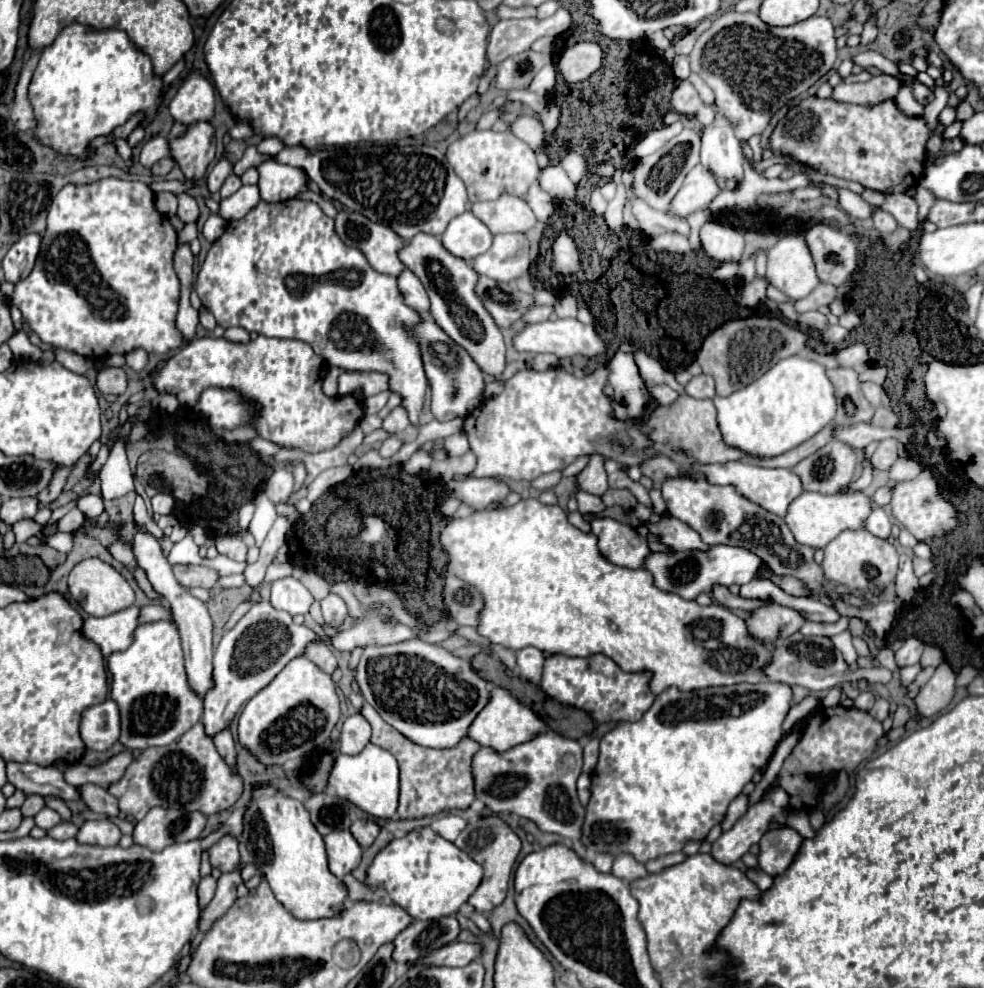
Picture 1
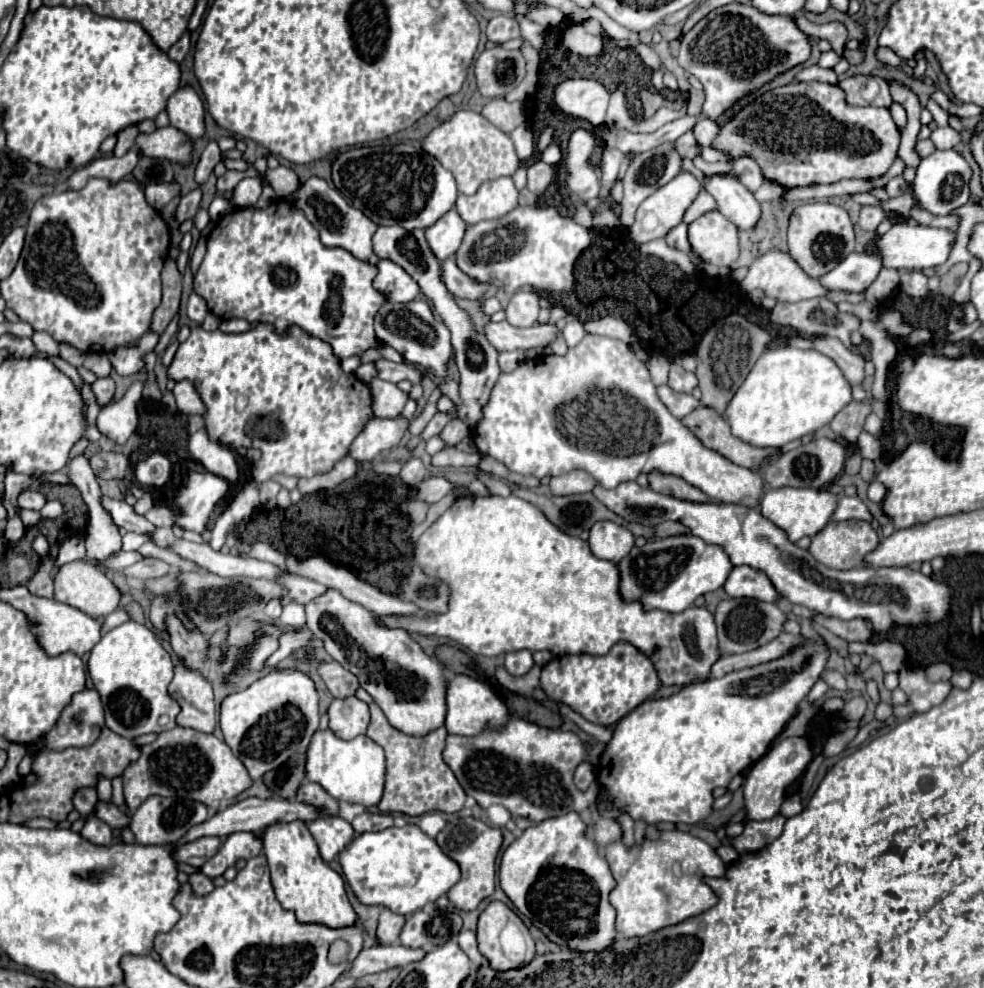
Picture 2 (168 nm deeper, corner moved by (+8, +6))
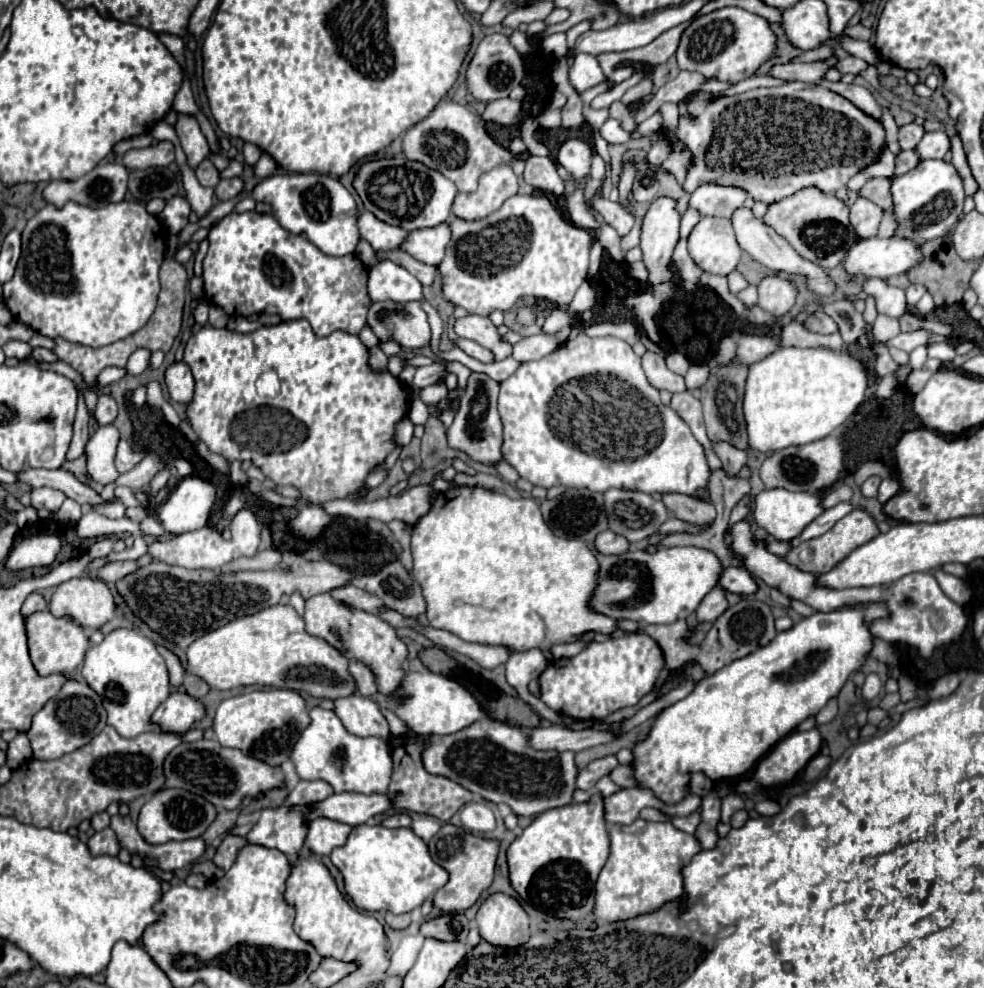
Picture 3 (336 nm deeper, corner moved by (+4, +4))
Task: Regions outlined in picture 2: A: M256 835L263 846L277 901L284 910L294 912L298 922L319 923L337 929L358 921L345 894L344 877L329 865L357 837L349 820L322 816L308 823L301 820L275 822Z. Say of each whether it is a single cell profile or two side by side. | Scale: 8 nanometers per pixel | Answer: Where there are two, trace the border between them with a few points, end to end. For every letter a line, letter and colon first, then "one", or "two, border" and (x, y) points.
A: two, border (308, 823), (307, 829), (316, 844), (318, 853), (328, 864)

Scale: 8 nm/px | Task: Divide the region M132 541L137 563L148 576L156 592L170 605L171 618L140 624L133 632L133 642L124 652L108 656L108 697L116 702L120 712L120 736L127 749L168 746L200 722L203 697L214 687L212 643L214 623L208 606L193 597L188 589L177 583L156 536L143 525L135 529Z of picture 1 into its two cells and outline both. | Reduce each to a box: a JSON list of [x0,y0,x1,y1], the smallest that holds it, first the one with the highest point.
[[132,525,214,698],[105,618,204,751]]

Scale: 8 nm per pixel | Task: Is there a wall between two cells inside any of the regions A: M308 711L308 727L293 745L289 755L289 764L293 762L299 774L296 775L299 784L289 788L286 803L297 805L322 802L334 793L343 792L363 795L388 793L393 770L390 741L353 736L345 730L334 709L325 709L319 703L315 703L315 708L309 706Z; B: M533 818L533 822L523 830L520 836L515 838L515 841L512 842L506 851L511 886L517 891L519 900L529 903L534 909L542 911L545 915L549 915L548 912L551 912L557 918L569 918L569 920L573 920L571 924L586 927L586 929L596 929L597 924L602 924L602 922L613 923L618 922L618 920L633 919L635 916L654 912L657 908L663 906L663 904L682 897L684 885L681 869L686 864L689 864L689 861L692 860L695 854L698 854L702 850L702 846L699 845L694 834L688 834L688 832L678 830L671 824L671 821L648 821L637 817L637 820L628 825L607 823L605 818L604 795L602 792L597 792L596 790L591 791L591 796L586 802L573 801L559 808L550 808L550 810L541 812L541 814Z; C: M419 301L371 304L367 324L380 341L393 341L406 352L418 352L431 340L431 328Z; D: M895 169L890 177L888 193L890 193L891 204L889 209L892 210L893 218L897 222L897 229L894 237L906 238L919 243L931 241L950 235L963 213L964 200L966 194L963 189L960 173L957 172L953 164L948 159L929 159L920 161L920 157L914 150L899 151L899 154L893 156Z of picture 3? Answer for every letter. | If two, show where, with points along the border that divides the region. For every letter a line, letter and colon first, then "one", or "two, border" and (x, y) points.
A: two, border (297, 778), (308, 780), (323, 779), (334, 792)
B: two, border (608, 823), (609, 852), (594, 883), (594, 901), (591, 914), (597, 923)
C: one
D: two, border (919, 160), (914, 167), (890, 180)

